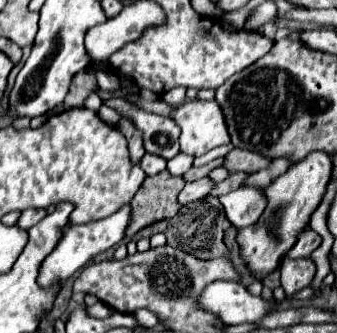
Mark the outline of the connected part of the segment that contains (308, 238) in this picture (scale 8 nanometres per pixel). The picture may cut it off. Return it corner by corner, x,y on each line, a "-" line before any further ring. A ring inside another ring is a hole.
305,228
305,232
299,236
297,244
289,250
287,256
293,258
293,260
297,260
297,258
309,258
311,252
315,248
319,248
319,244
321,244
321,236
317,232
313,232
311,228

